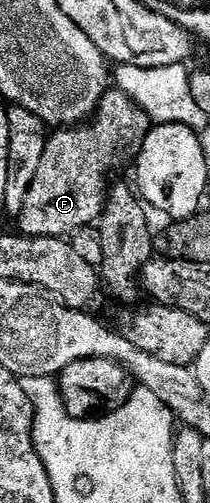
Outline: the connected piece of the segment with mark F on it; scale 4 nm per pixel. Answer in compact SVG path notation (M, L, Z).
M107 89L98 102L98 109L92 118L73 127L63 127L55 130L46 140L44 157L40 157L40 166L36 168L36 177L32 177L32 187L28 189L28 197L24 197L24 205L16 217L17 230L21 234L31 237L70 237L73 231L81 227L97 224L102 217L102 210L106 204L108 182L106 174L114 167L118 159L118 151L126 147L137 148L141 140L145 139L148 130L148 120L144 112L134 106L129 97L117 89Z

